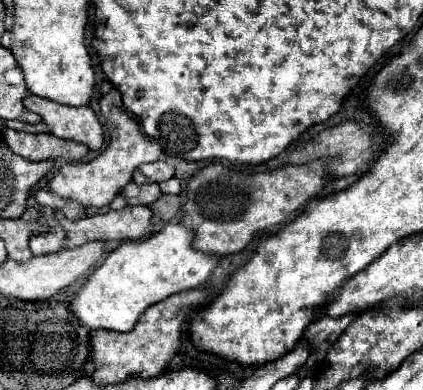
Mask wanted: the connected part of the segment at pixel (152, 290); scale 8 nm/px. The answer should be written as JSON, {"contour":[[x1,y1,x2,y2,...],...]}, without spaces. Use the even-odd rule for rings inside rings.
{"contour":[[167,224,161,232,137,240,123,242,115,248,105,262,87,278,71,300,71,312,81,326,91,330,117,330,129,332,137,318,153,304,183,292,201,288,219,264,219,256,197,252,191,246,193,232,183,224]]}

